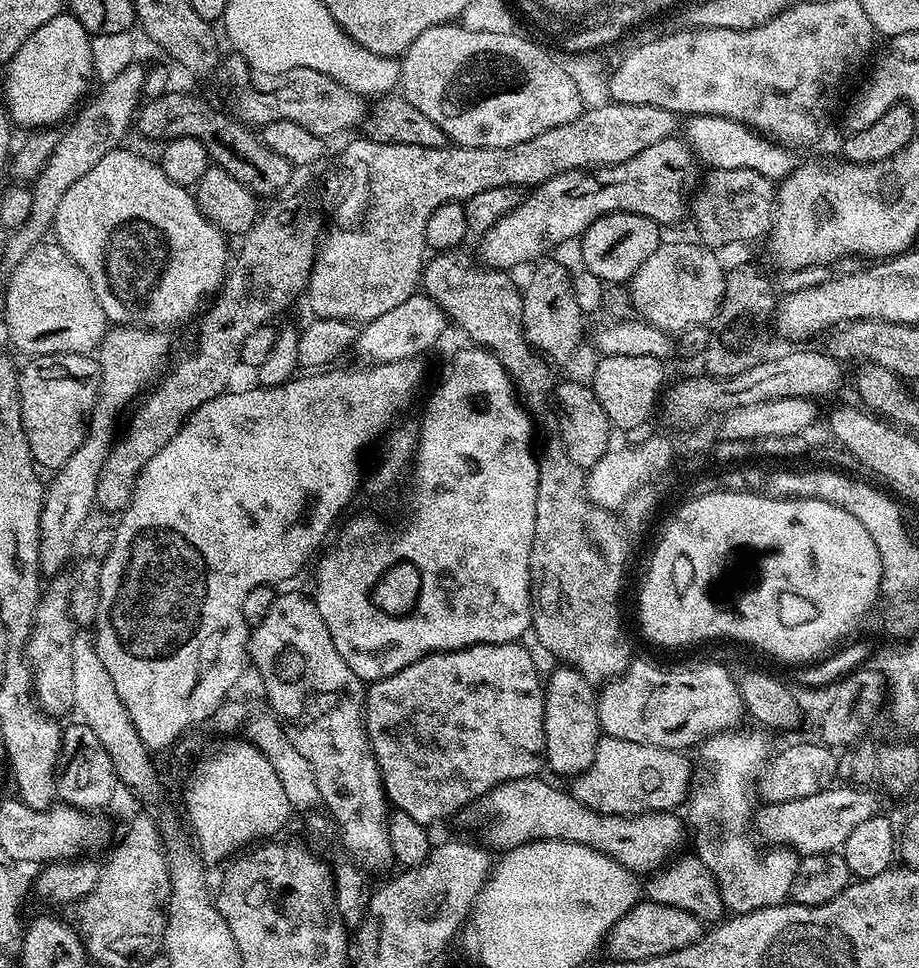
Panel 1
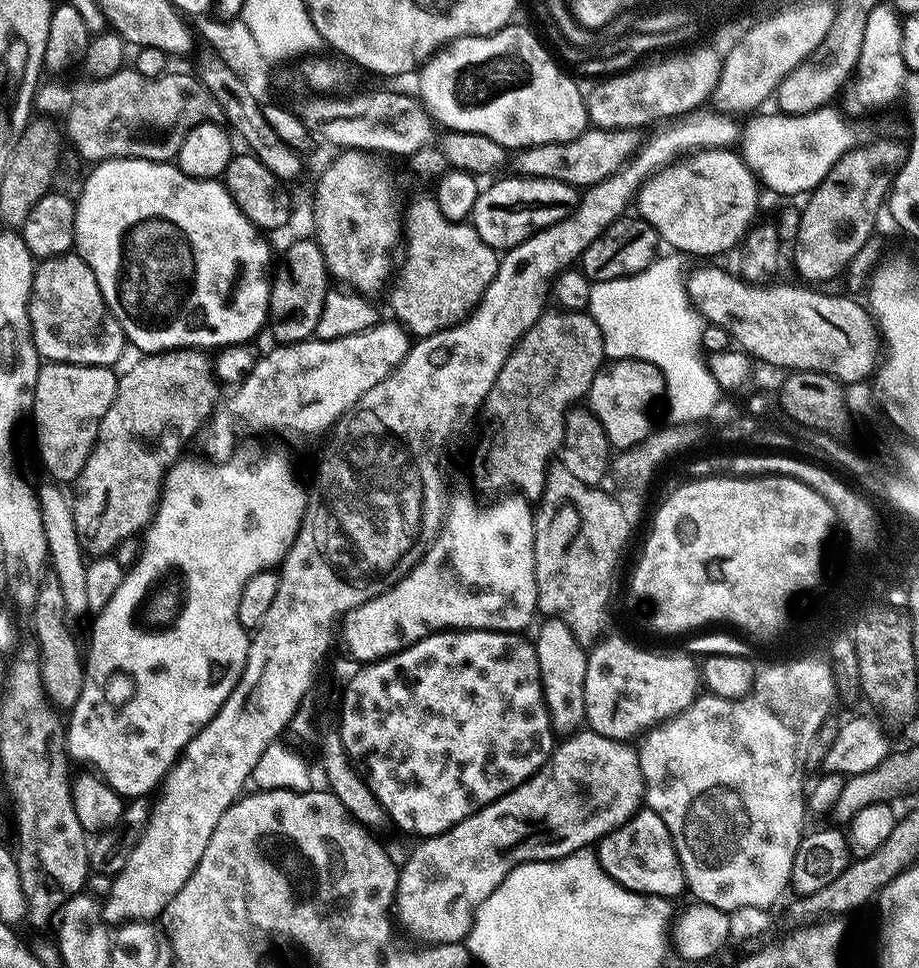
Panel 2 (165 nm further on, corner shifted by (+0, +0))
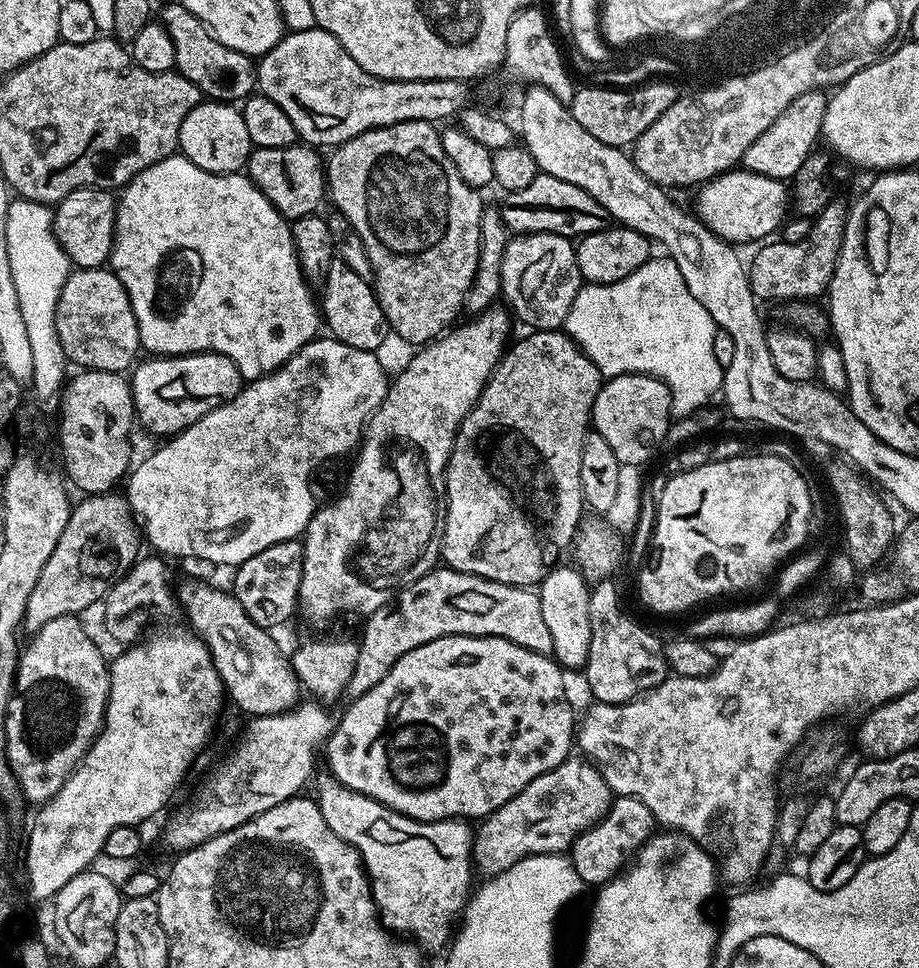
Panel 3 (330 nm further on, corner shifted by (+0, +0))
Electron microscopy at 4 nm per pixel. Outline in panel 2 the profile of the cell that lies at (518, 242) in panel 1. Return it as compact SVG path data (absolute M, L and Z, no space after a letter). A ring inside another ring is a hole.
M705 148L692 155L683 157L674 164L668 164L661 172L656 172L640 188L638 205L639 219L655 230L657 237L669 244L669 249L680 254L692 256L720 256L735 249L752 228L757 219L756 207L760 204L761 185L756 175L748 169L739 151L727 148Z

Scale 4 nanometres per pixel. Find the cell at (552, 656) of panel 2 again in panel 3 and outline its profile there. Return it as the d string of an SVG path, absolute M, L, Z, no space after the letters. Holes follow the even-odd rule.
M557 566L540 581L538 595L542 602L542 619L550 630L552 656L557 664L565 670L583 669L590 654L590 602L589 581L585 580L579 568Z

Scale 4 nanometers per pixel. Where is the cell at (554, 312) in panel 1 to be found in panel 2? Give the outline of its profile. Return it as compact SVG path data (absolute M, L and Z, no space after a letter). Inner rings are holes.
M545 311L538 322L526 330L524 337L506 358L494 386L490 386L490 394L486 394L484 399L484 433L480 436L476 457L472 460L476 484L484 492L500 492L503 488L512 488L508 490L515 490L528 498L543 497L550 465L553 463L551 460L554 460L564 442L568 413L587 397L594 378L605 363L602 330L598 330L594 318L587 311L555 311Z

